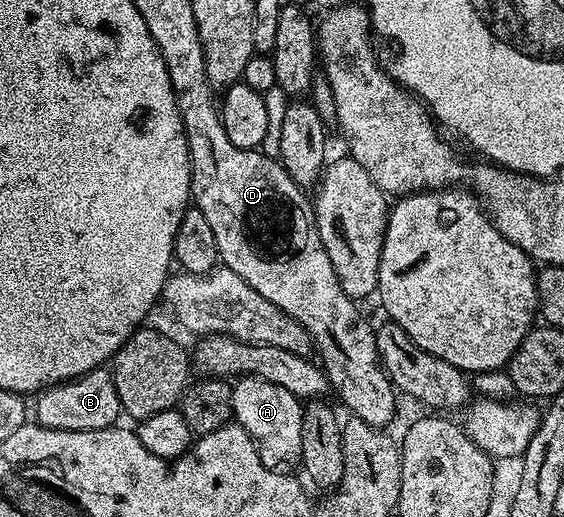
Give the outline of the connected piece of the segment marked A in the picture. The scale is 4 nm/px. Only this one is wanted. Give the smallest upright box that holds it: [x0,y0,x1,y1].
[232,376,302,459]

